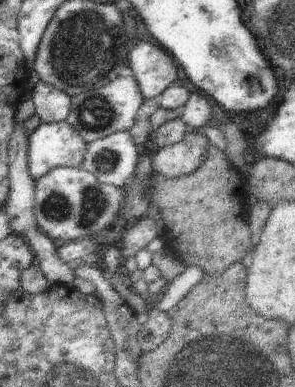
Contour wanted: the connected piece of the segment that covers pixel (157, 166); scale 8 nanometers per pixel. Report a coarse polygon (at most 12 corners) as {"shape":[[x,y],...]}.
{"shape":[[190,130],[183,141],[152,154],[152,169],[167,178],[191,175],[210,144]]}

